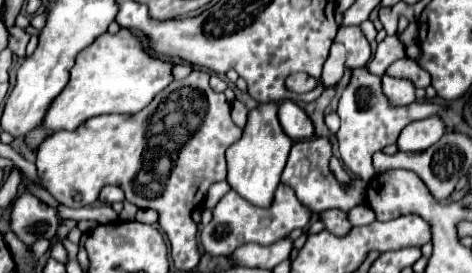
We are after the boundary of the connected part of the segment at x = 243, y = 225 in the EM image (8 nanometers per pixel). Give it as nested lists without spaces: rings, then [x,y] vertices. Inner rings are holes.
[[[282,183],[278,185],[274,201],[268,209],[250,205],[244,197],[238,197],[238,193],[228,191],[220,199],[220,203],[214,207],[214,219],[210,221],[210,225],[206,225],[202,229],[200,243],[206,249],[206,253],[226,257],[246,243],[270,245],[282,237],[288,237],[294,229],[306,227],[310,223],[310,219],[312,219],[312,209],[306,209],[306,205],[302,205],[298,201],[296,193],[288,185],[282,185]]]

